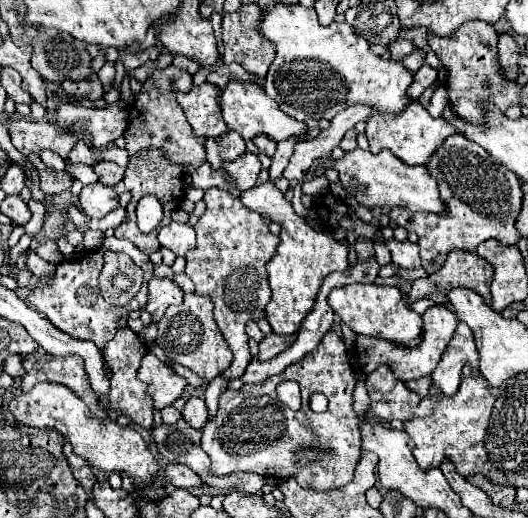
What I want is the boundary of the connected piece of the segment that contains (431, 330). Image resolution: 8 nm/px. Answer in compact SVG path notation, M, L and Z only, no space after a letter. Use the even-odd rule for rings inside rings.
M431 306L425 314L423 314L423 338L419 342L419 346L415 348L409 348L409 346L401 346L401 344L395 344L395 342L389 342L389 340L383 340L383 338L371 338L371 336L357 336L355 340L355 348L357 348L357 362L361 366L361 372L363 374L371 374L375 368L379 368L381 364L387 364L393 374L399 378L399 380L411 380L411 378L421 378L421 376L427 376L431 374L447 344L451 342L451 336L457 328L457 318L455 314L449 310L449 308L443 308L443 306Z

